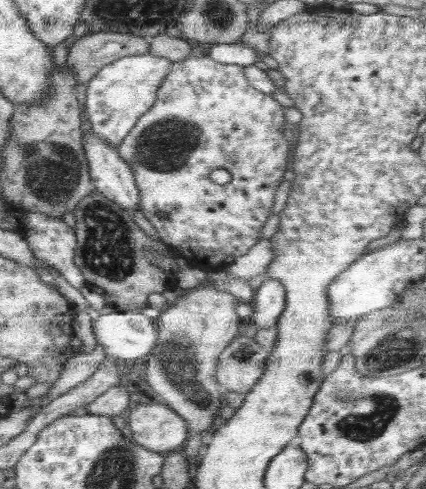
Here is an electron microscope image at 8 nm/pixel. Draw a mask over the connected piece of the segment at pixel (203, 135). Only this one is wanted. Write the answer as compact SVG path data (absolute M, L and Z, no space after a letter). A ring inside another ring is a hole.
M198 51L188 56L188 59L178 60L172 63L170 67L170 75L162 81L162 85L158 88L157 98L154 105L136 122L136 125L126 134L125 139L116 149L126 160L135 177L135 183L138 187L138 197L140 197L140 208L144 217L150 221L150 225L156 229L156 235L160 237L161 242L173 251L176 256L187 259L189 267L198 267L205 272L216 271L229 266L235 259L246 255L248 250L256 245L258 237L262 233L264 223L268 221L270 213L272 213L272 203L274 203L274 193L278 189L278 185L283 182L283 177L289 174L290 158L292 157L293 144L286 141L284 137L284 124L288 124L284 118L286 108L278 101L274 100L271 95L262 93L262 91L252 87L246 76L244 75L244 67L241 65L224 65L214 61L205 52ZM214 169L226 169L232 176L232 180L224 185L216 184L211 181L210 173ZM158 211L168 213L167 217L160 217Z

